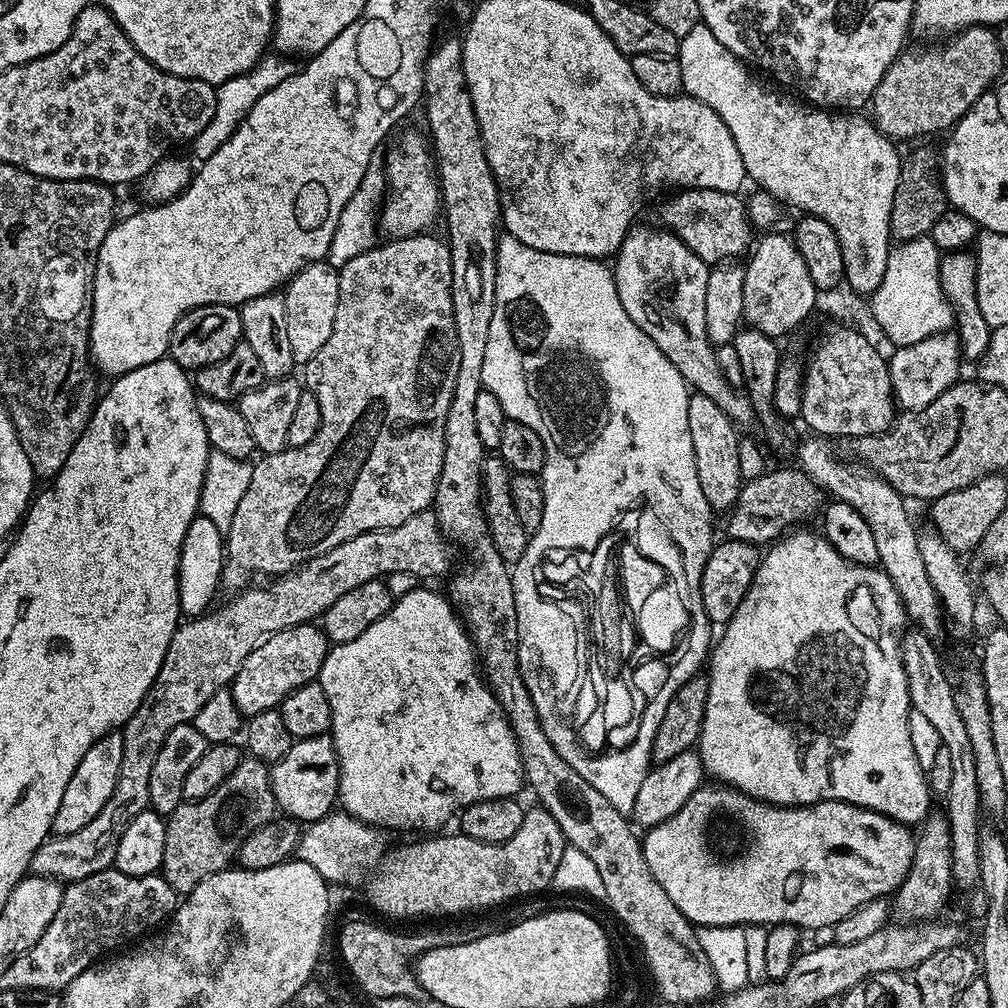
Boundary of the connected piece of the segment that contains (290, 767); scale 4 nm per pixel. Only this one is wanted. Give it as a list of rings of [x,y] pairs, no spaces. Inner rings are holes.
[[[331,735],[295,741],[286,758],[271,765],[272,789],[276,807],[285,817],[305,825],[321,820],[337,807],[340,794],[340,767]]]

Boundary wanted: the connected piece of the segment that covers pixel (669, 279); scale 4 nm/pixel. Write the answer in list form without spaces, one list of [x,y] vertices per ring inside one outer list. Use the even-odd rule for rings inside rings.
[[[660,226],[655,227],[633,227],[626,239],[620,243],[620,251],[614,257],[618,298],[622,298],[622,306],[626,306],[626,314],[630,314],[634,326],[638,326],[638,330],[647,334],[654,346],[658,346],[658,350],[662,350],[662,354],[670,358],[678,374],[682,374],[682,378],[688,381],[699,395],[714,398],[714,402],[722,406],[722,410],[731,418],[733,424],[743,426],[753,423],[756,420],[756,412],[752,408],[747,391],[731,385],[727,380],[716,357],[717,349],[710,342],[706,330],[706,278],[710,265],[702,262],[702,258],[698,258],[698,254],[687,248],[674,233]]]

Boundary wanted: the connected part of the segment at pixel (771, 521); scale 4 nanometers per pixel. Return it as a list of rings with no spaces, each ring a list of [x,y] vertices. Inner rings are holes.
[[[799,467],[780,468],[777,472],[765,471],[753,480],[745,479],[740,485],[738,498],[726,516],[727,535],[731,539],[750,542],[757,546],[771,545],[785,535],[789,526],[803,525],[800,523],[810,519],[816,511],[817,515],[825,503],[824,499],[826,500],[825,493],[819,485],[800,471]]]

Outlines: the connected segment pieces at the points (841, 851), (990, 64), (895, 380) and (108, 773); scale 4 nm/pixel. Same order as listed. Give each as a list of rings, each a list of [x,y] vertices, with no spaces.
[[[705,782],[700,785],[694,794],[666,822],[647,829],[642,836],[642,847],[646,866],[650,866],[650,874],[670,894],[670,902],[682,910],[682,914],[693,926],[709,928],[710,926],[749,926],[748,924],[764,924],[763,926],[775,926],[778,924],[790,924],[797,929],[830,928],[837,924],[846,914],[853,912],[858,906],[862,906],[871,900],[888,898],[900,887],[900,883],[906,878],[906,874],[912,865],[914,858],[914,846],[916,845],[913,833],[905,825],[899,824],[889,816],[883,816],[874,808],[859,808],[847,800],[823,800],[817,804],[805,804],[803,806],[781,806],[768,804],[764,800],[756,800],[753,796],[747,796],[737,788],[730,788],[719,782]]]
[[[988,26],[967,28],[935,46],[924,47],[928,48],[922,49],[921,52],[901,52],[900,57],[886,70],[882,82],[878,82],[870,101],[872,123],[883,136],[893,142],[912,140],[915,136],[928,136],[931,132],[947,133],[968,113],[970,106],[974,106],[974,102],[978,102],[978,98],[982,98],[982,94],[986,94],[1000,79],[1000,73],[1006,68],[1006,54],[995,31]]]
[[[941,334],[929,340],[914,342],[905,348],[897,347],[893,356],[887,357],[892,399],[897,409],[905,413],[921,412],[934,398],[938,398],[951,384],[961,379],[960,364],[962,353],[960,342],[955,335]]]
[[[113,730],[107,732],[102,738],[98,738],[98,742],[94,742],[94,746],[86,750],[82,762],[78,762],[78,770],[74,770],[66,791],[62,793],[58,814],[54,814],[52,832],[55,835],[74,834],[74,830],[86,826],[86,822],[94,822],[94,818],[102,814],[102,806],[110,802],[110,794],[114,794],[114,786],[118,786],[118,770],[122,770],[123,741],[123,731]]]

